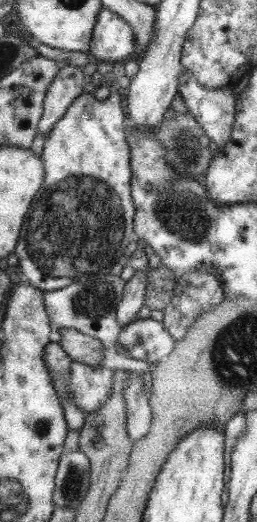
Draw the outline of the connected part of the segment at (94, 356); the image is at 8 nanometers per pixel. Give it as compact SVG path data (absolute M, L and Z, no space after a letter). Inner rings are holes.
M73 328L58 329L58 344L72 361L100 367L104 348L100 342L91 336L86 336Z

